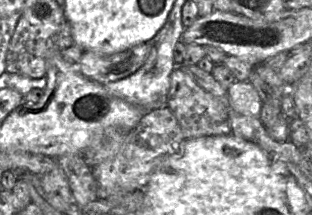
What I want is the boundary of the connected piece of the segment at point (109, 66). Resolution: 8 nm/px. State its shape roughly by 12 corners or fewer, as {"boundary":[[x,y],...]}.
{"boundary":[[148,43],[114,54],[83,51],[84,77],[104,84],[145,63]]}

